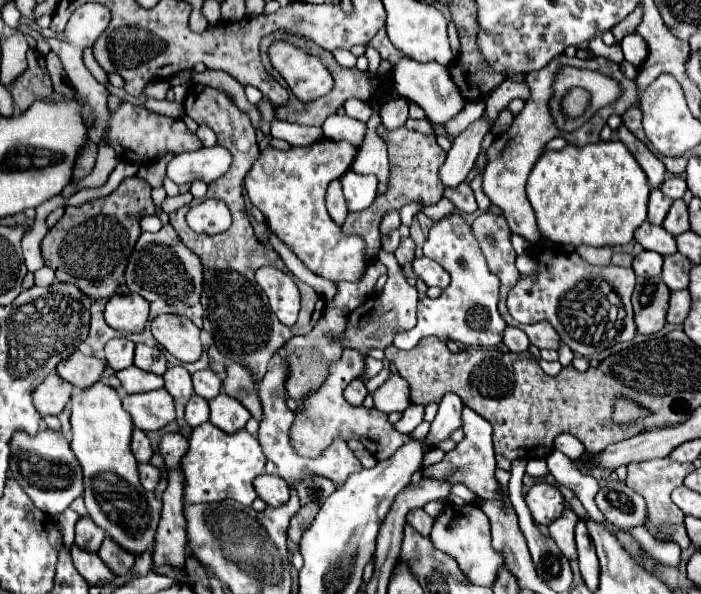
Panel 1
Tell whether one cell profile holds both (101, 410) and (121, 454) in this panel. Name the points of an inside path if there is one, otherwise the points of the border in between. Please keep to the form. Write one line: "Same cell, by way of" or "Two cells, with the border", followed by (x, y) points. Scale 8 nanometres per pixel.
Same cell, by way of (114, 451)

